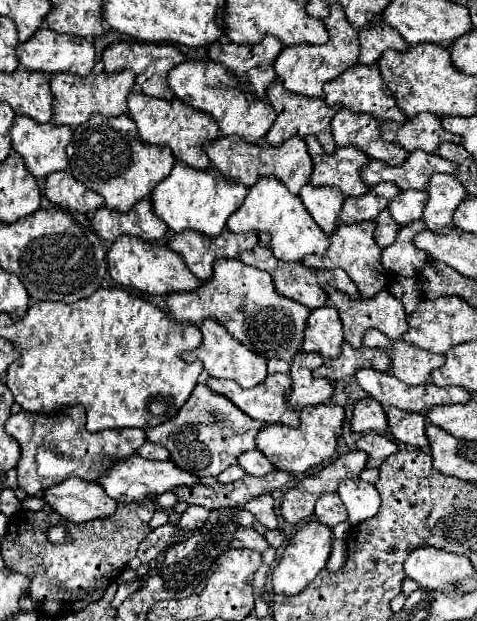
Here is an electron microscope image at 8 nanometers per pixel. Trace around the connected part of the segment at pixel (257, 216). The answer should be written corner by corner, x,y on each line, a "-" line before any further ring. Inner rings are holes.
263,177
253,185
243,201
243,205
231,215
227,227
233,233
251,233
251,231
267,231
271,235
271,251
277,259
303,261
307,255
323,255
329,249
329,237
319,229
313,217
307,213
301,199
287,191
283,183
275,177

